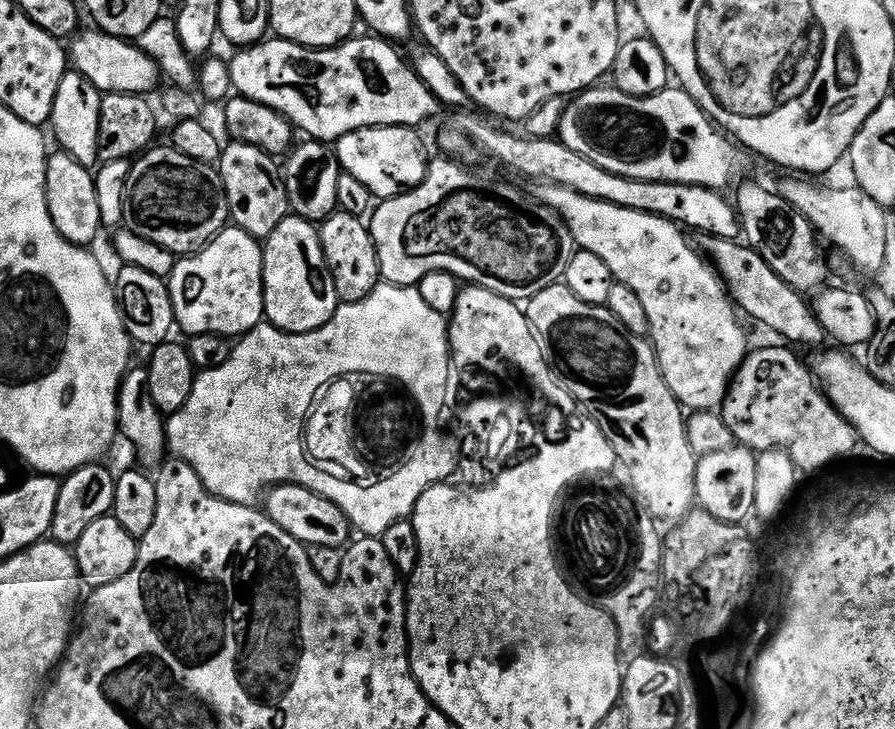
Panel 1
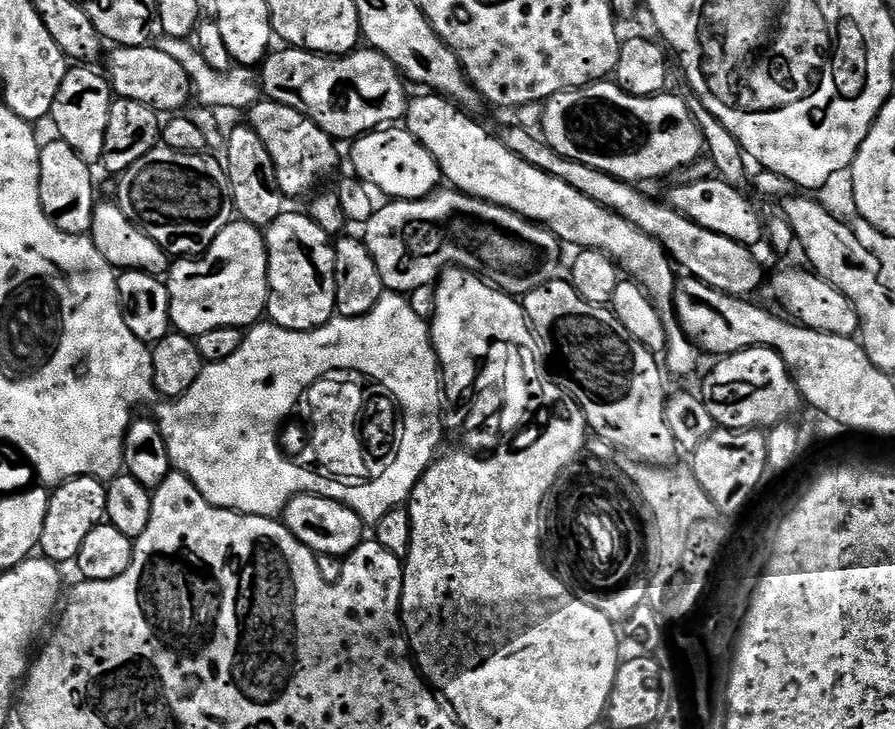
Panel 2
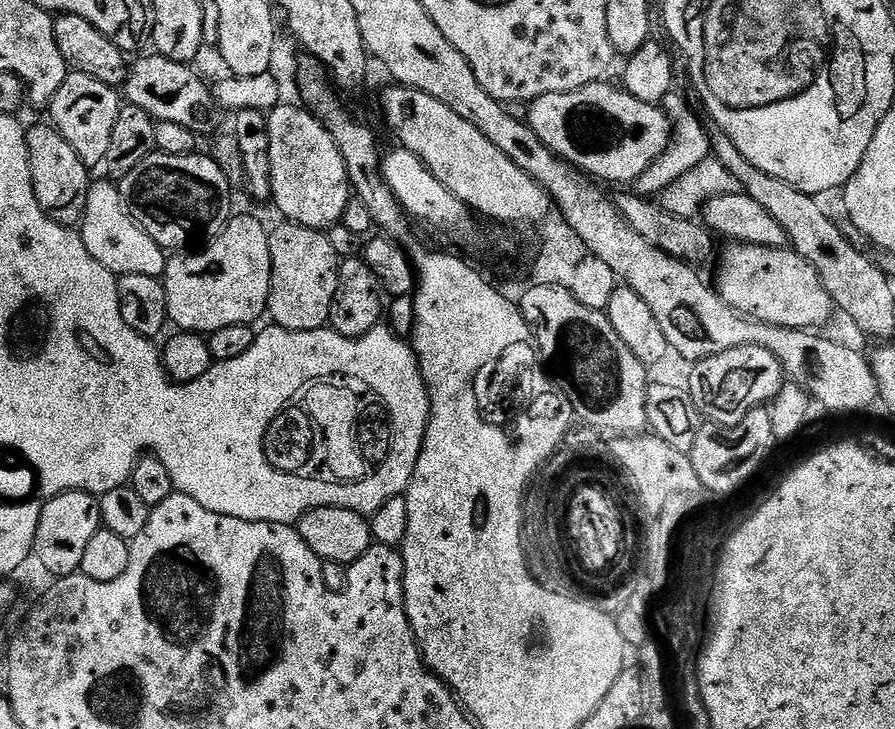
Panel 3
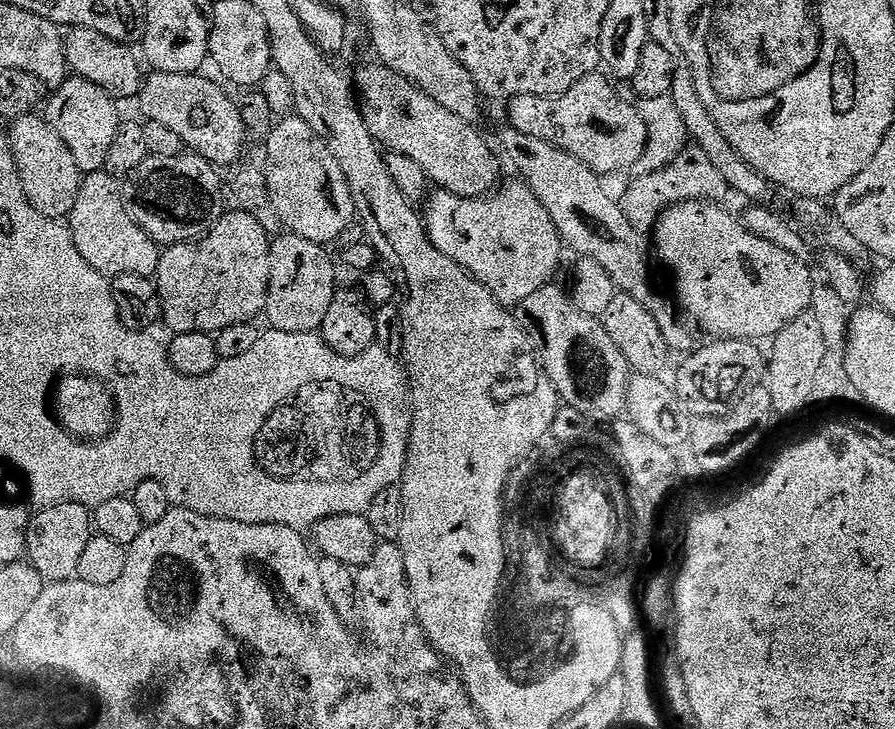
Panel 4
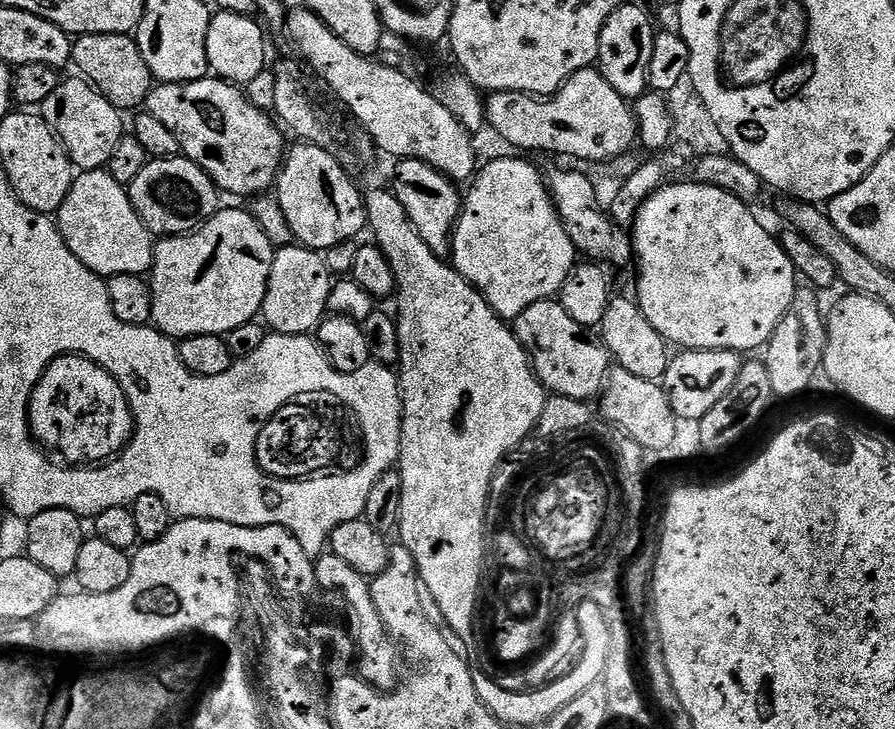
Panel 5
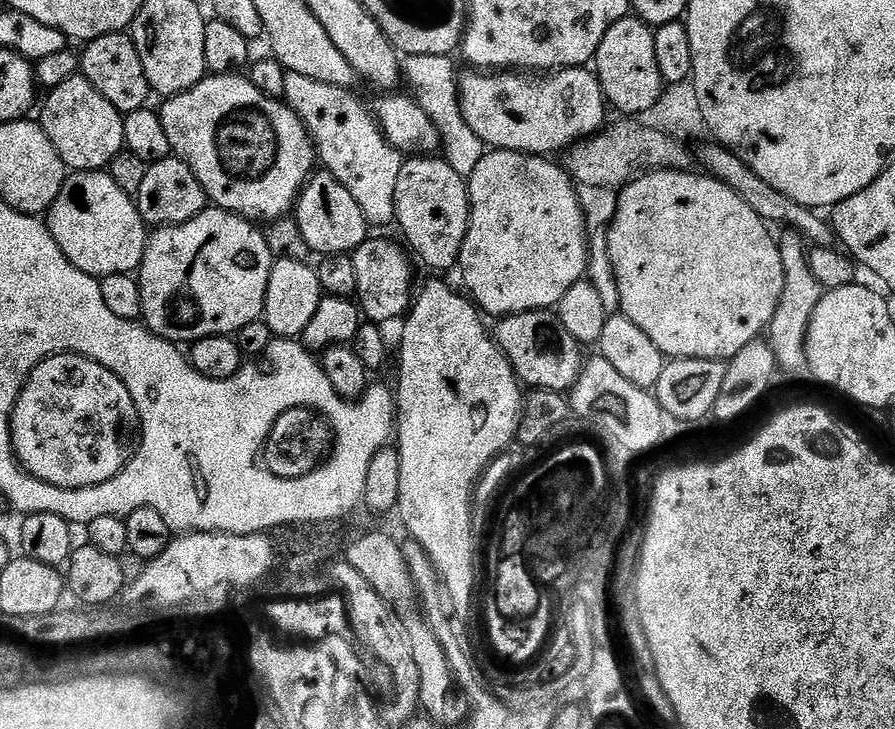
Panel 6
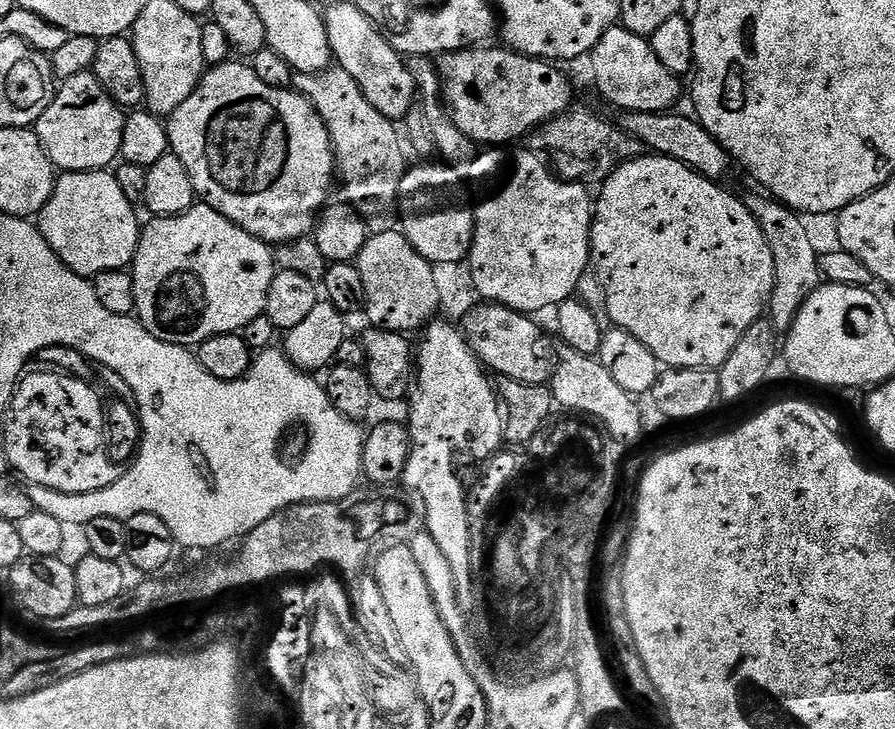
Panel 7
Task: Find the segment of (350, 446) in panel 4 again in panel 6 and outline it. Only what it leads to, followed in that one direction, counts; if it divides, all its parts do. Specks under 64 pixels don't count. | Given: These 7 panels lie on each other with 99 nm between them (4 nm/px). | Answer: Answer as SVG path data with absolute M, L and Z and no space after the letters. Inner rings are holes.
M294 404L267 435L266 467L268 473L283 481L306 480L330 470L339 451L339 431L334 429L324 412L311 404Z

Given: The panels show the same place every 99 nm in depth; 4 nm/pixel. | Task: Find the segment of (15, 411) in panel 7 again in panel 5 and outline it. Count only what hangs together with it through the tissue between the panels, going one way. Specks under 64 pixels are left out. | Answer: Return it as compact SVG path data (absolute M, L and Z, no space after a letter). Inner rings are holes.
M74 354L48 364L31 394L28 420L33 439L45 449L58 448L60 458L72 466L90 466L119 455L135 428L121 384L104 367Z

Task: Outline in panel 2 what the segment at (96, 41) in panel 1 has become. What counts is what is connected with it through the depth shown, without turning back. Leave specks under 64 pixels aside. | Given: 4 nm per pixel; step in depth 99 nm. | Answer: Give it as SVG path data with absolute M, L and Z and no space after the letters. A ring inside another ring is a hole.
M119 46L107 53L108 69L106 75L111 83L112 91L121 100L142 102L155 108L161 114L172 114L179 104L187 105L190 100L190 85L183 63L173 53L164 52L158 46L142 48L122 48Z

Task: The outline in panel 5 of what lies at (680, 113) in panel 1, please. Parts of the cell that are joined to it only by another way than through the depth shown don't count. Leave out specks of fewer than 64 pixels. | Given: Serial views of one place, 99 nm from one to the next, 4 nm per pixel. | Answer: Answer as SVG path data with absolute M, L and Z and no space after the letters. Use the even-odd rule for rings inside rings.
M595 67L583 68L578 70L578 74L574 74L568 79L563 86L556 92L555 96L549 96L547 98L537 98L535 96L527 96L525 92L493 92L487 97L486 100L487 119L486 124L489 129L491 127L502 139L508 144L513 144L516 149L524 154L532 154L528 152L553 152L556 156L573 156L576 160L593 160L594 163L600 164L603 162L611 162L619 158L624 153L631 153L633 146L637 143L637 121L633 111L630 109L629 101L618 94L618 90L614 90L614 86L610 86L610 82L606 82L604 75L598 71Z

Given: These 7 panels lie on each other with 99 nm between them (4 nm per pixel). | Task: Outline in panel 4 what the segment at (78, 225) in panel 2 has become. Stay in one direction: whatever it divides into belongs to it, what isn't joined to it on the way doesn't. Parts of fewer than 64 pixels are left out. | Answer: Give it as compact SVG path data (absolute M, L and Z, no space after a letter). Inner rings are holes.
M40 114L11 121L7 133L8 141L12 143L14 162L18 166L18 178L22 178L22 190L30 206L51 220L63 221L71 216L74 202L78 202L82 173L78 162L74 162L74 154L70 154L70 146L58 138L54 126L50 126Z

